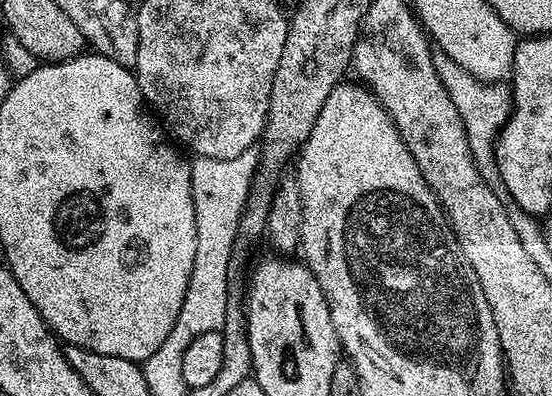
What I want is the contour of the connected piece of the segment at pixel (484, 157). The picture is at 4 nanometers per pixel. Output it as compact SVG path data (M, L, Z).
M439 50L433 51L432 61L446 94L450 94L450 102L454 102L454 110L458 112L458 118L462 120L476 165L485 174L495 173L497 171L494 159L496 141L504 124L511 117L513 105L511 91L503 83L479 80L474 74L462 70L462 66L458 66L449 56Z

